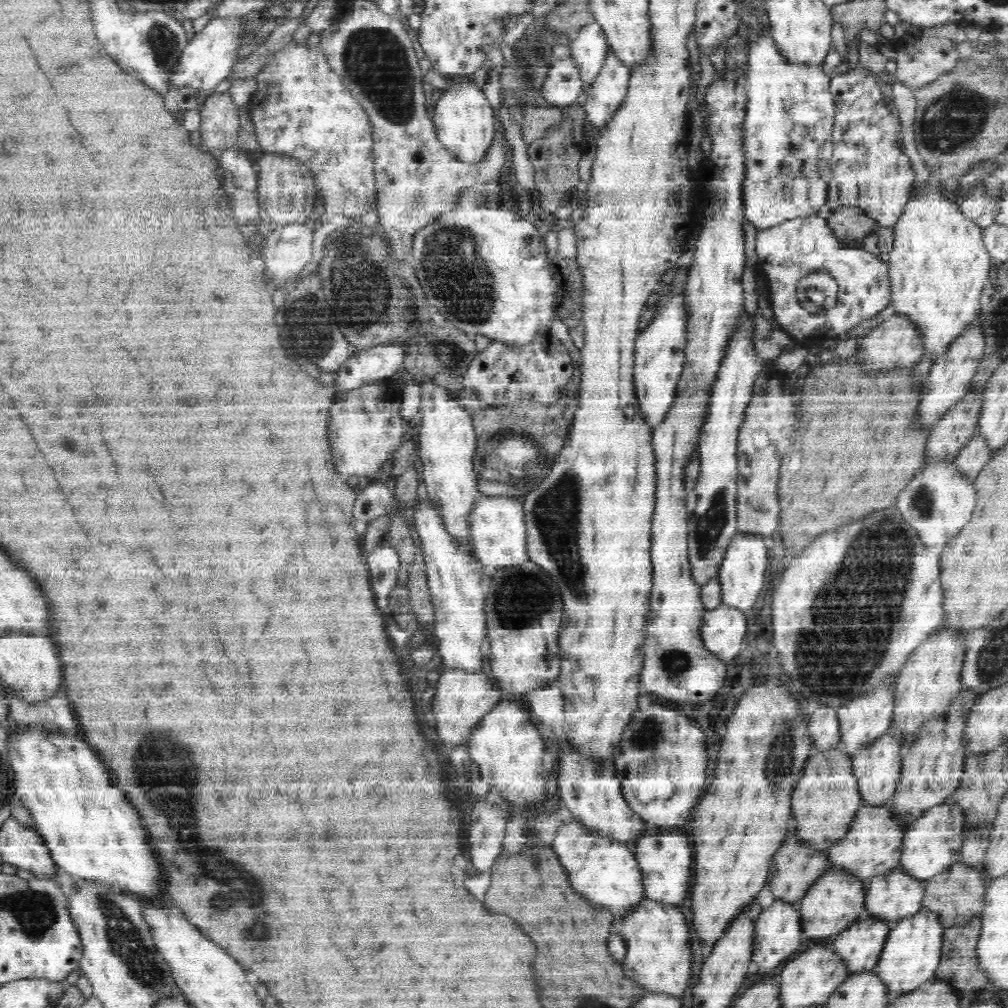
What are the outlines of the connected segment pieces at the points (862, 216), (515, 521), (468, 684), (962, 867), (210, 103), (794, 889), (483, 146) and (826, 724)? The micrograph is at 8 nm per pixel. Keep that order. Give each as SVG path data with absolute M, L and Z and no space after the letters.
M841 205L827 218L830 228L844 245L862 247L864 238L880 228L875 217L856 205Z
M484 495L471 516L471 529L474 532L475 548L478 548L479 560L492 571L504 566L524 564L528 560L527 517L524 502L516 496Z
M442 669L432 697L434 698L432 708L438 720L436 728L440 740L448 744L468 744L482 720L495 710L504 697L505 694L495 681L485 673L471 675L460 669Z
M958 857L948 868L926 880L926 892L922 909L938 911L943 917L943 924L951 926L958 921L967 921L985 908L985 894L989 882L983 863L967 864L963 857Z
M216 92L201 104L199 130L205 147L234 147L237 144L238 107L227 92Z
M792 831L790 836L784 840L782 848L776 852L774 862L772 862L772 870L768 874L768 882L770 882L773 896L778 899L783 897L784 900L798 902L808 888L812 886L812 882L824 872L825 866L830 864L826 849L816 850L815 845L808 846L808 841L804 841L800 834Z
M465 79L464 82L451 85L443 92L437 100L432 118L443 148L448 149L448 152L460 162L476 164L483 162L483 158L493 145L496 130L494 116L494 109L489 104L485 91L476 86L472 80Z
M824 704L818 706L809 718L809 728L815 749L835 748L843 738L838 708Z

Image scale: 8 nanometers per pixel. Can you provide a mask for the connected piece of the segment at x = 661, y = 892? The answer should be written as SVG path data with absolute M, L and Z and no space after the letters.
M680 832L646 835L631 847L643 872L645 898L673 907L676 907L676 904L683 904L684 900L690 896L692 862L694 862L694 854L692 854L692 848L688 846L686 836Z

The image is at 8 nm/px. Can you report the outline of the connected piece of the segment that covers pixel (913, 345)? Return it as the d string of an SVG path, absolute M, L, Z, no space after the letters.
M895 312L888 320L876 326L862 340L858 350L863 350L864 358L872 368L888 368L888 366L916 365L927 352L926 333L920 329L915 318L904 313Z

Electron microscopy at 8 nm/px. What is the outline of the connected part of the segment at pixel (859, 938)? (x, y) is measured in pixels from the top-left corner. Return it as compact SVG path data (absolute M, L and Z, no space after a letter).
M863 914L833 937L835 949L847 961L851 972L875 968L891 927L886 916Z

